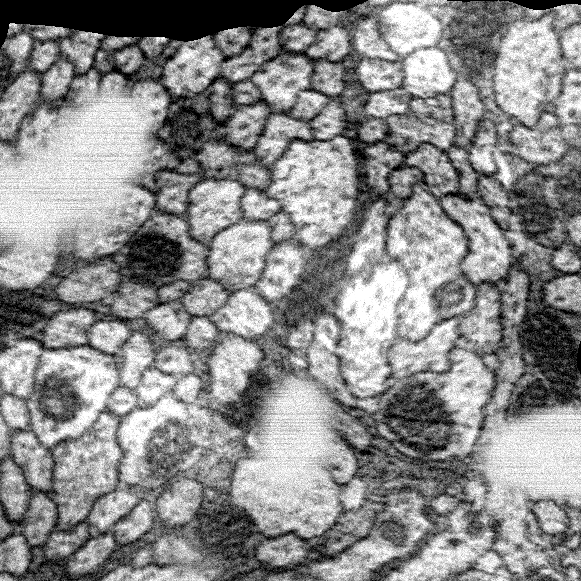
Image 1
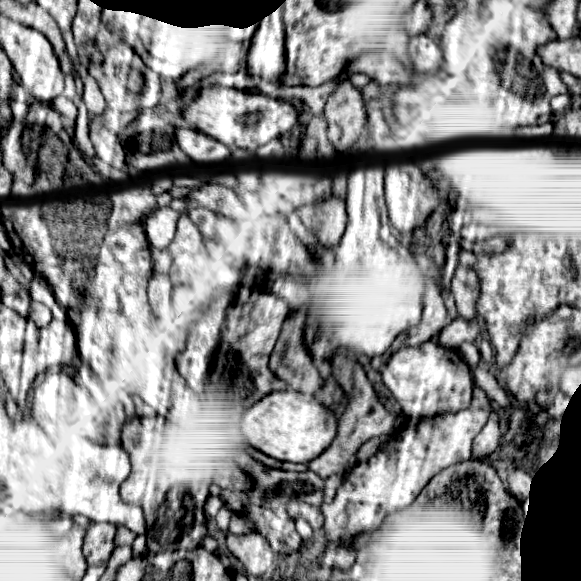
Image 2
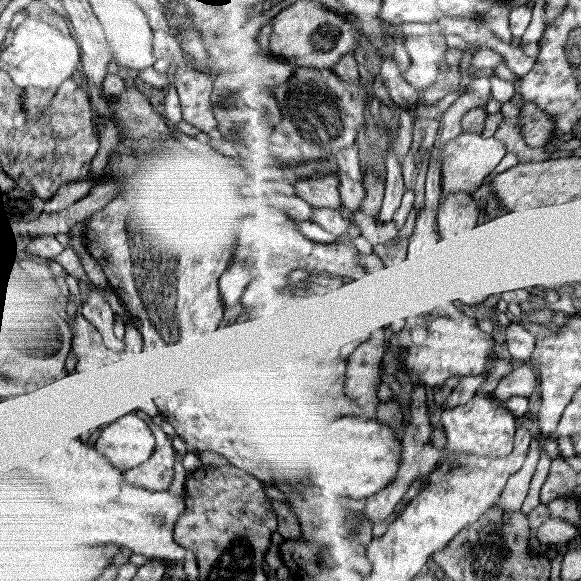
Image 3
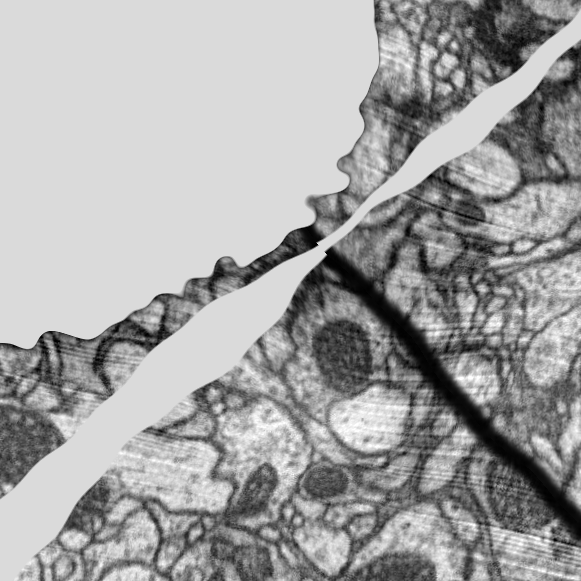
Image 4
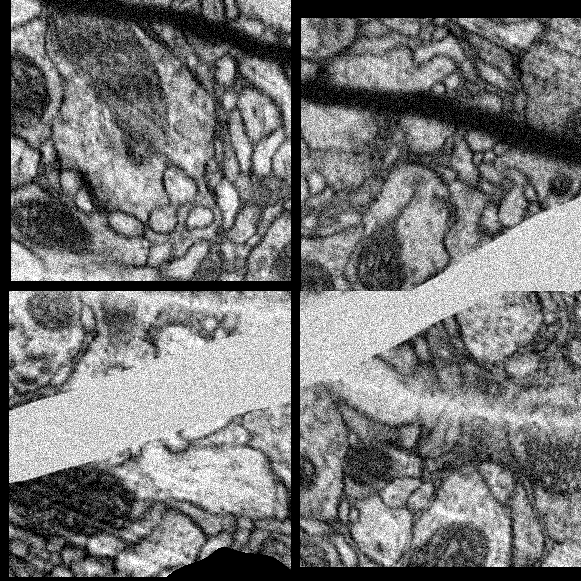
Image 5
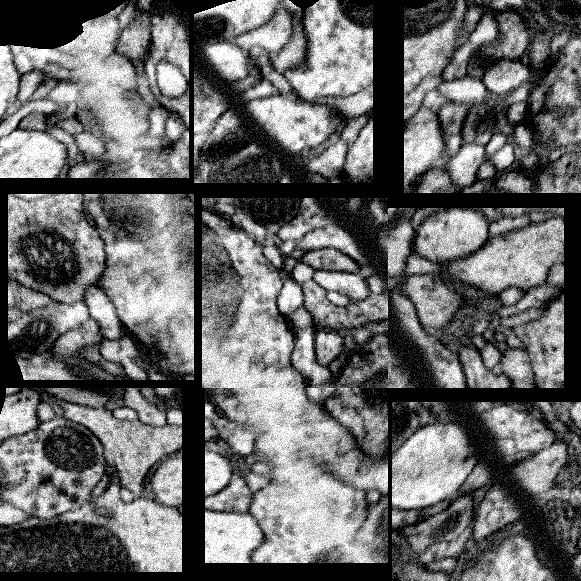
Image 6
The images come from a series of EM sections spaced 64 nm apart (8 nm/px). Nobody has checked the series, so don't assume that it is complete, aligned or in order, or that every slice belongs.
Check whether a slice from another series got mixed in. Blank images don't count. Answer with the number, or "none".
1

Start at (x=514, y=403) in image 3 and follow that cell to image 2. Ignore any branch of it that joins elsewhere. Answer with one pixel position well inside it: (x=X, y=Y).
(x=467, y=350)

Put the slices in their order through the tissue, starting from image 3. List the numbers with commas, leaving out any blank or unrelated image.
3, 2, 6, 4, 5

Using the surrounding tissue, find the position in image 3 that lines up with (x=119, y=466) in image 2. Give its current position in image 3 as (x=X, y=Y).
(x=177, y=508)

